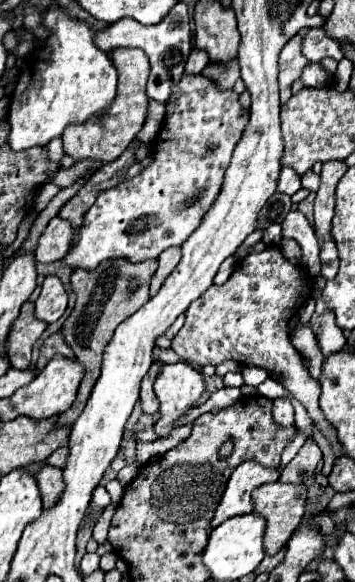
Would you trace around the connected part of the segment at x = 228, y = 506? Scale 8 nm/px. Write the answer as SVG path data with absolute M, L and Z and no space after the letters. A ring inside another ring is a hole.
M242 462L228 480L228 488L212 520L212 528L220 526L226 518L252 512L254 510L252 490L256 490L262 484L276 482L278 478L280 478L280 468L260 466L258 462Z

